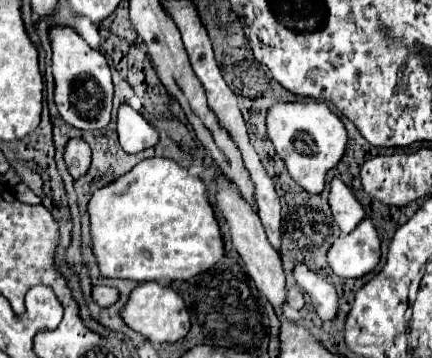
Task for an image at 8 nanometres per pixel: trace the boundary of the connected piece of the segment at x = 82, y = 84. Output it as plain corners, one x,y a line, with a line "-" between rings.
55,25
47,29
51,41
51,67
55,77
55,105
61,117
77,129
103,129
111,121
113,83
107,59
93,47
89,47
71,27

